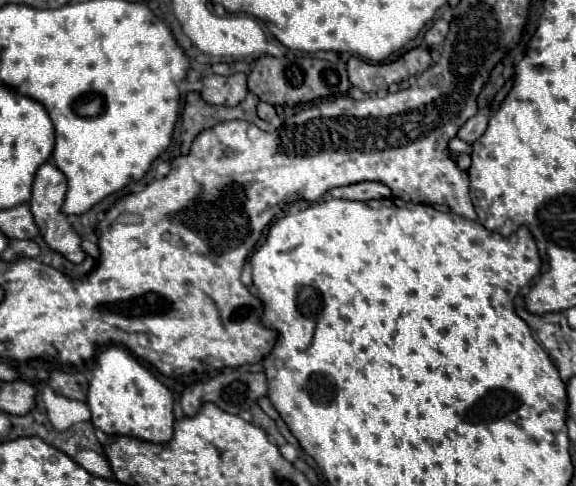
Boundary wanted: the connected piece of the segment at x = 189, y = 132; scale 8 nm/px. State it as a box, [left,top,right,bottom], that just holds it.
[181,93,273,155]

